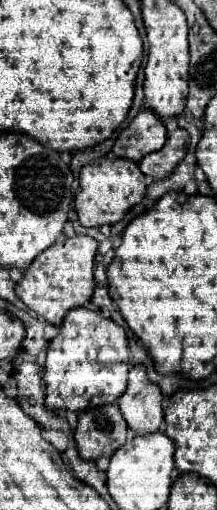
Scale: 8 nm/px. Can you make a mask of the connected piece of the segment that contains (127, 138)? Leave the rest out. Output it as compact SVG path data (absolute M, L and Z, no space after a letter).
M142 108L130 126L116 140L112 154L128 160L142 160L142 156L160 150L166 142L166 126L152 108Z

